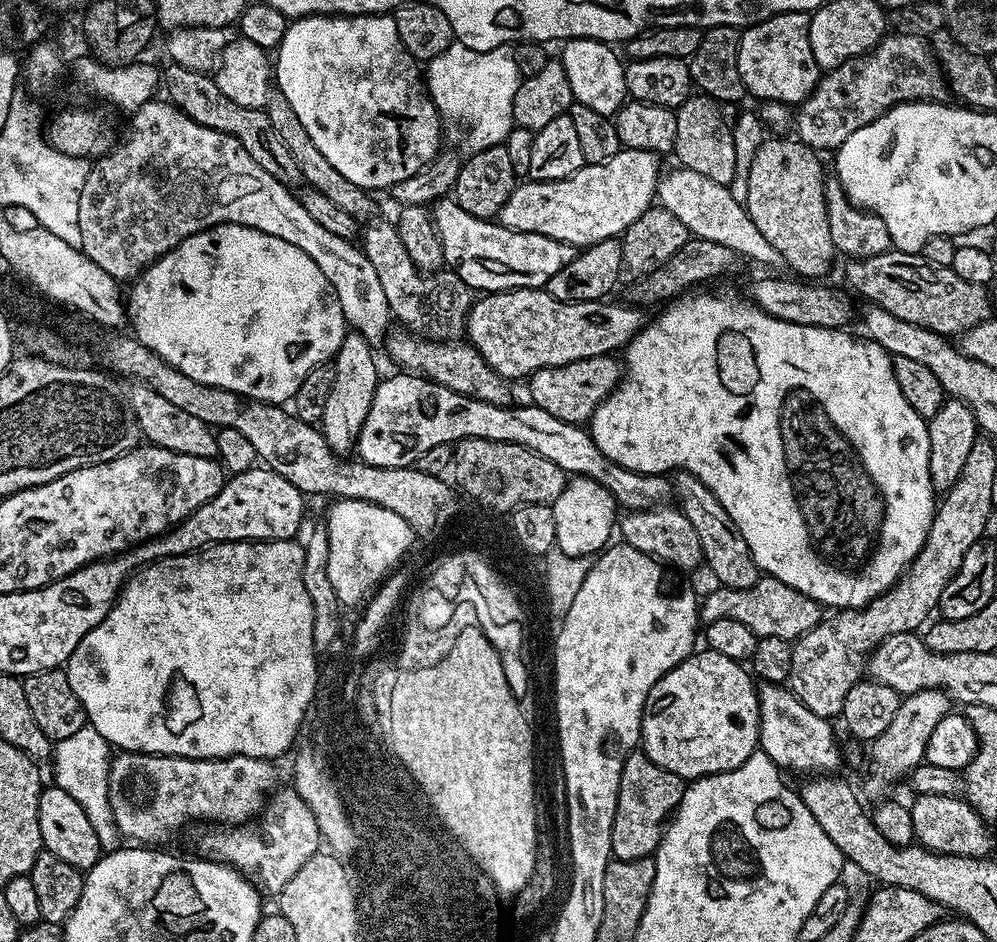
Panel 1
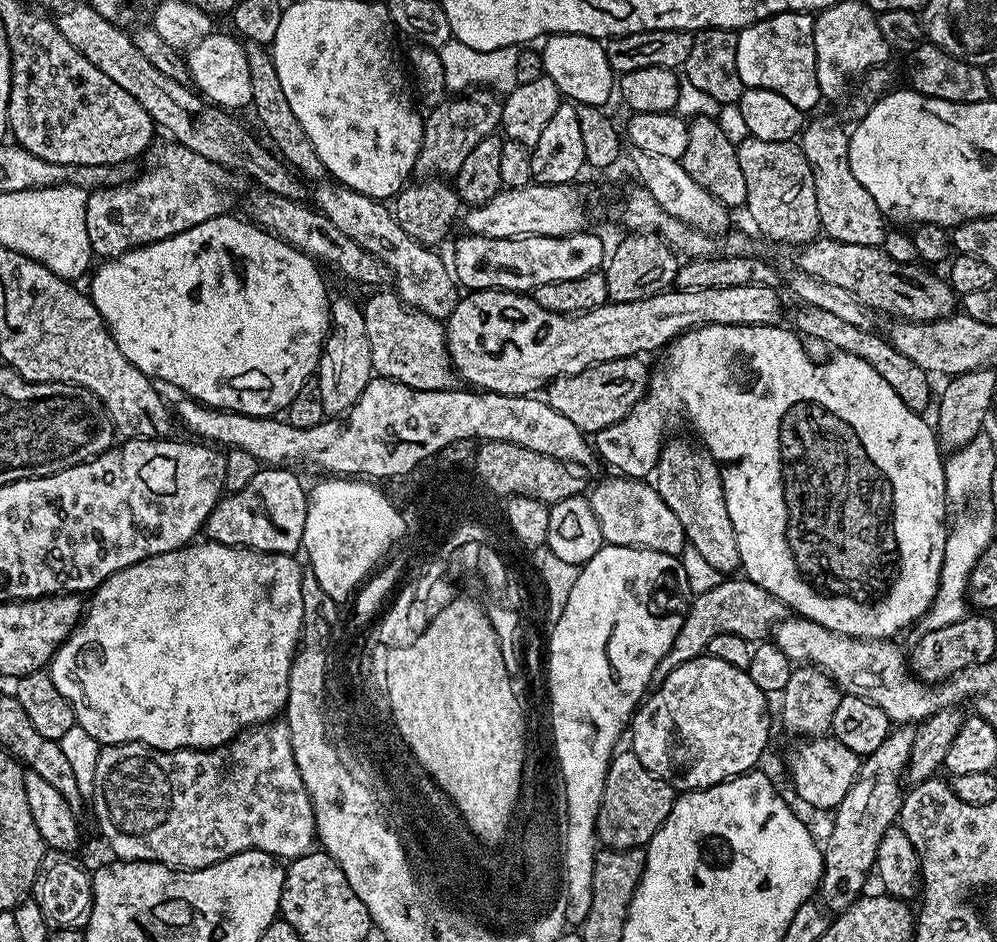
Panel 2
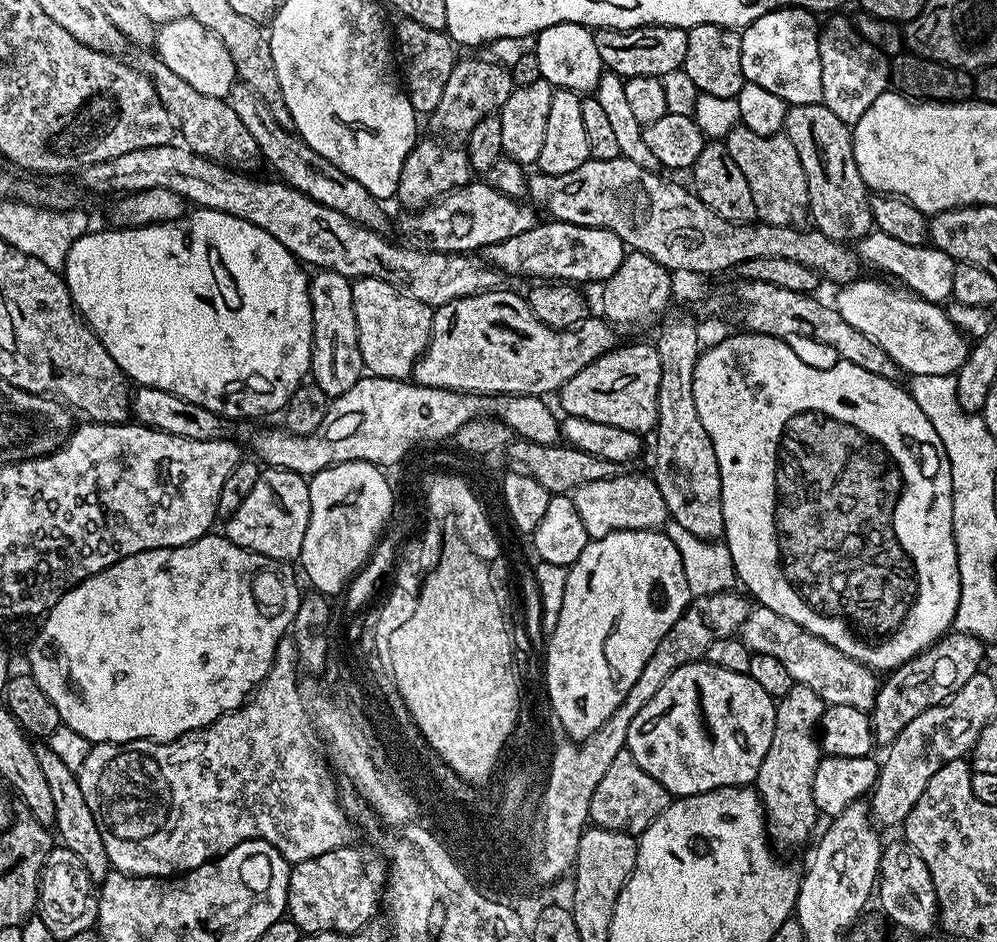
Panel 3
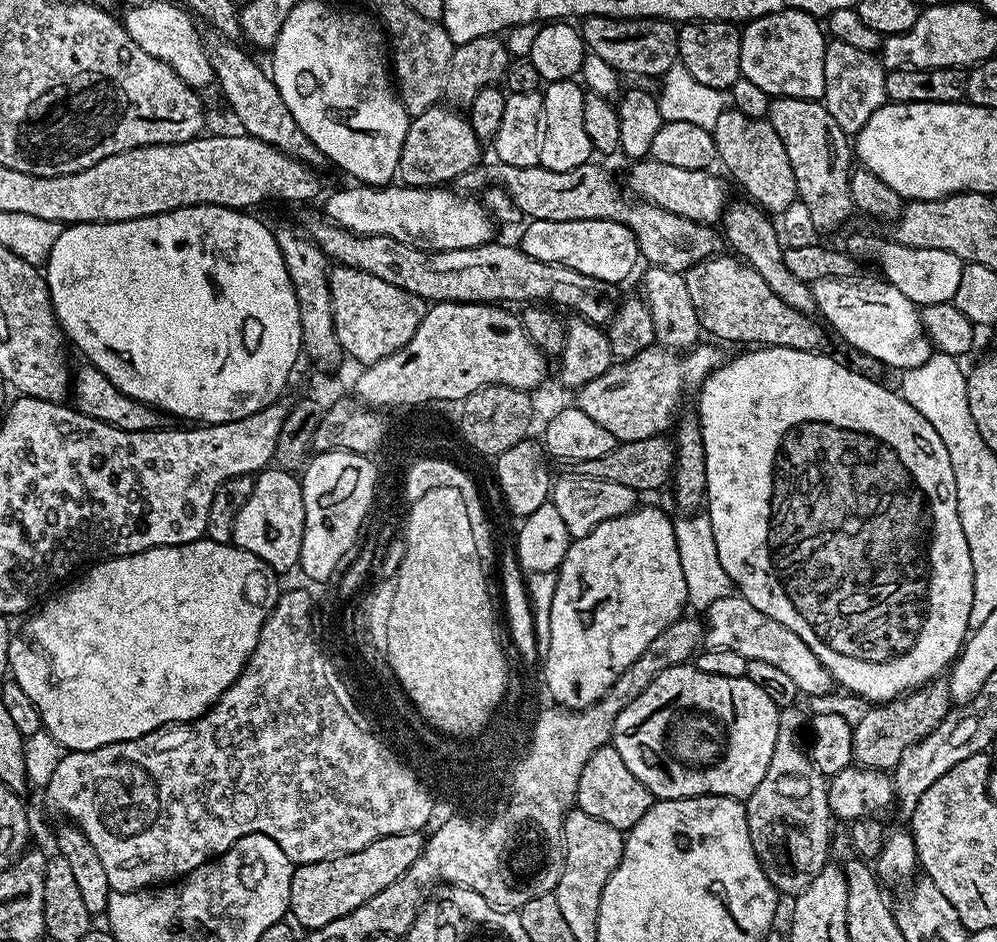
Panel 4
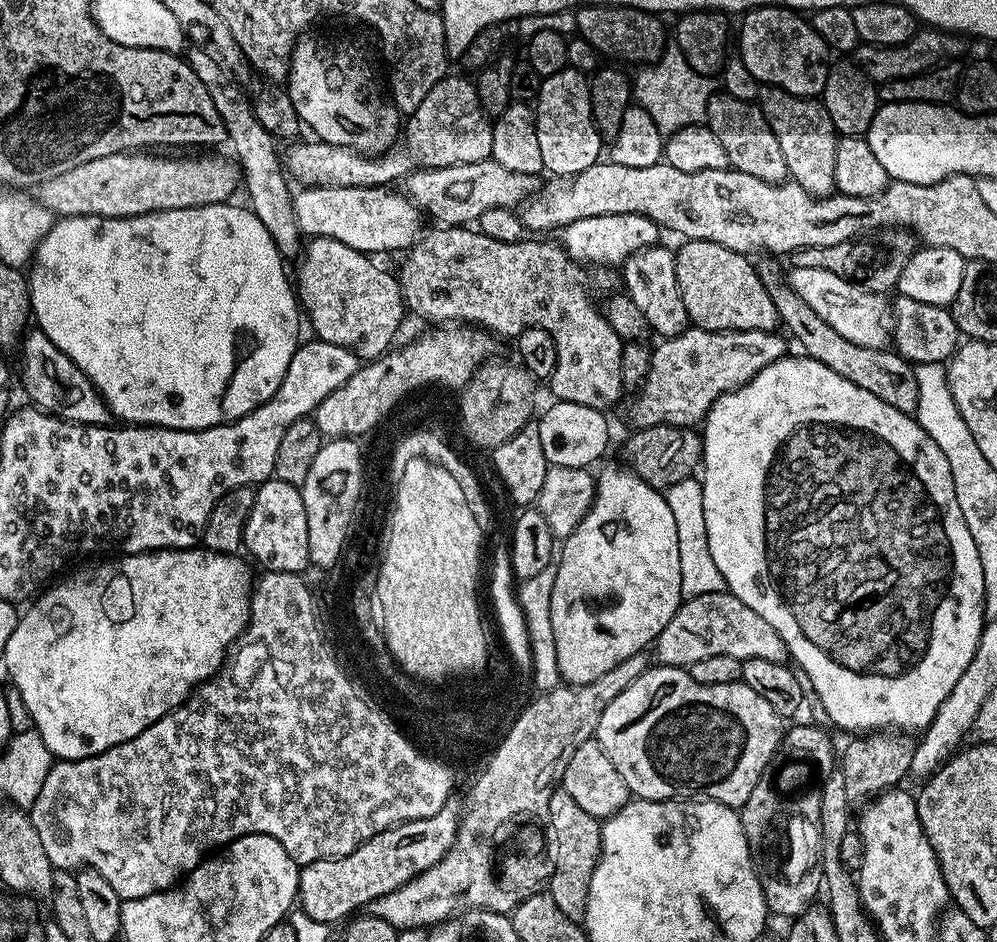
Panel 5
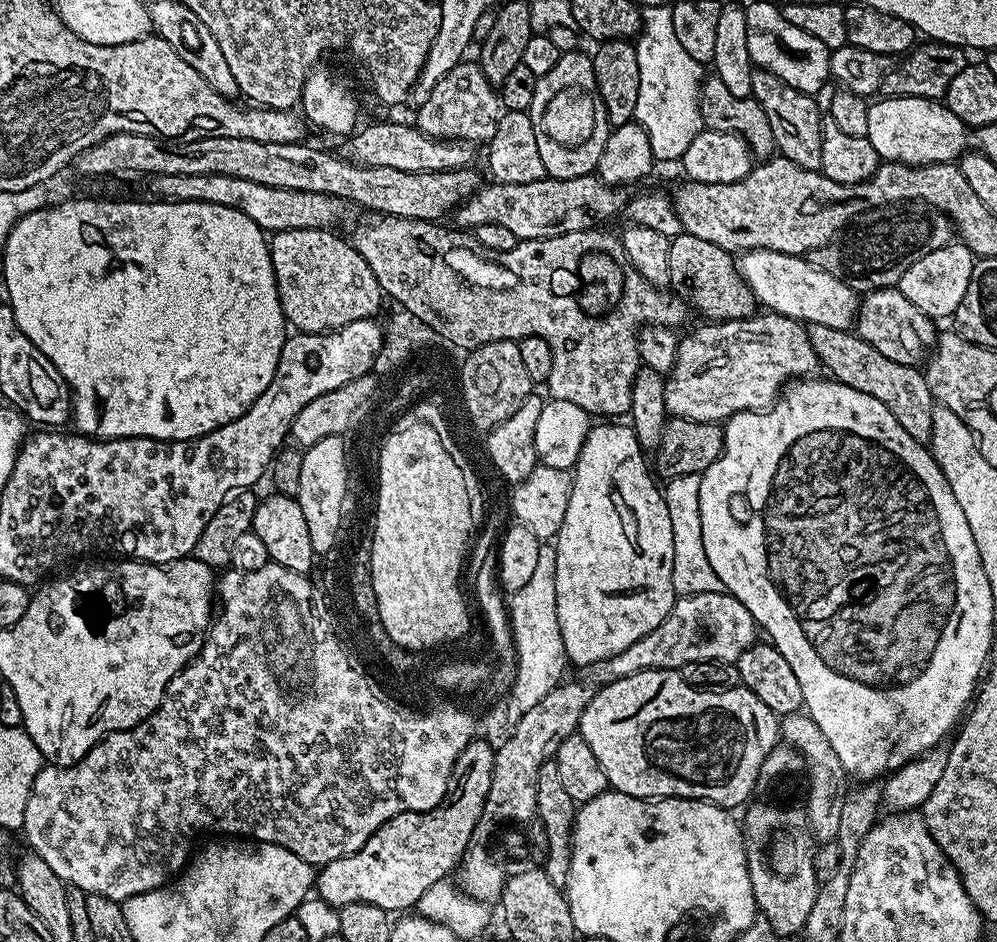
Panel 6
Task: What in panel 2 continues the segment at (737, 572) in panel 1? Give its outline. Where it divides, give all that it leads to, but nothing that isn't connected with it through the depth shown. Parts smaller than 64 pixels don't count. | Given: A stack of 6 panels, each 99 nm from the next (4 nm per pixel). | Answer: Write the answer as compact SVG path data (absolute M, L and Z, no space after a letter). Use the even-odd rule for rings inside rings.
M669 439L665 443L656 458L654 487L662 502L666 502L666 506L674 510L678 522L682 522L684 539L690 547L698 550L720 573L732 574L740 568L740 551L734 522L730 522L730 510L726 510L720 465L707 448L692 440Z

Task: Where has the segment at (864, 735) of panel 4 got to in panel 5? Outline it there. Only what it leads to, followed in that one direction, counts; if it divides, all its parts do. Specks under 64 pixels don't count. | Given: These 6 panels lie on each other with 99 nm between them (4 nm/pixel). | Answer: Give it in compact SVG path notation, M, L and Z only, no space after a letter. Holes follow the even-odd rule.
M868 734L863 738L852 738L848 745L845 746L844 752L842 748L842 755L838 760L838 770L844 776L844 781L846 782L846 798L848 799L849 805L852 806L863 806L868 803L869 800L881 796L884 792L888 791L890 788L895 788L897 786L903 785L905 782L904 775L907 777L912 769L912 759L914 758L914 750L916 749L917 741L913 739L911 735L908 734Z

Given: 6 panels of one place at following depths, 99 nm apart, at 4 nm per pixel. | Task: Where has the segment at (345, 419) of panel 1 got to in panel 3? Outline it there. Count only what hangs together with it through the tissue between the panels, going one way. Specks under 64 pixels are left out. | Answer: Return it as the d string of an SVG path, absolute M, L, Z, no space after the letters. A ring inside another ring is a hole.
M319 269L309 279L308 293L312 307L312 367L311 379L328 397L346 394L354 382L365 375L362 350L358 350L358 326L354 314L352 282L336 271Z

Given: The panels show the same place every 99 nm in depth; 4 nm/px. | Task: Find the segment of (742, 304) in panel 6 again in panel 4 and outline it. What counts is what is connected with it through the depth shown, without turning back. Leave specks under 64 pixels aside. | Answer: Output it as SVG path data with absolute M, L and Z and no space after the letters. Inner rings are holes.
M717 254L709 260L698 262L684 273L686 291L698 313L698 322L705 333L717 341L729 340L740 346L767 346L769 348L793 348L803 352L815 352L824 340L825 329L812 321L806 312L788 306L770 286L766 286L762 274L749 268L735 255Z

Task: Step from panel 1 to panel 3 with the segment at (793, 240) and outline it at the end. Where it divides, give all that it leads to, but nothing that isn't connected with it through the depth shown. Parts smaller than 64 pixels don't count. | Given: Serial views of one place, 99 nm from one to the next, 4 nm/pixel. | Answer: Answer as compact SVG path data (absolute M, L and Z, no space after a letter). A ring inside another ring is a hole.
M737 126L728 133L726 143L730 158L734 158L734 162L738 162L738 170L746 174L757 217L765 224L795 225L796 212L803 213L807 209L808 187L806 170L802 170L802 158L798 158L794 142L783 134L763 137L746 127Z

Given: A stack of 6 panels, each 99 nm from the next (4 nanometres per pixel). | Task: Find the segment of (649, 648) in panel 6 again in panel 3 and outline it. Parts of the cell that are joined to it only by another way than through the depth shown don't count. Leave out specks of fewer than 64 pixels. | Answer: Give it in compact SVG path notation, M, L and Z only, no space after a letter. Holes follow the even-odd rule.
M756 606L745 618L738 636L752 652L778 658L778 662L786 666L793 682L810 686L814 694L824 699L825 705L854 706L858 710L871 713L876 701L877 673L854 658L842 654L842 650L830 646L830 642L810 634L810 630L798 626L798 622L790 622L790 618L774 614L774 610Z

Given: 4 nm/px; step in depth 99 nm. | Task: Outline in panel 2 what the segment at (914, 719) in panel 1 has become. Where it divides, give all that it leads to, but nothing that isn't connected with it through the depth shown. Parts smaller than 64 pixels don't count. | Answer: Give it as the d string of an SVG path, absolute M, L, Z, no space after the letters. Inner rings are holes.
M900 726L889 732L886 742L882 742L882 746L878 746L878 750L874 750L869 756L861 759L856 780L850 786L850 790L846 790L846 798L842 798L842 802L834 810L836 825L833 826L832 833L828 836L828 845L825 843L822 848L824 854L824 873L820 879L818 889L819 899L829 913L843 912L855 900L860 899L862 893L865 891L864 883L868 880L868 872L870 876L876 863L878 842L882 842L882 834L886 834L886 830L897 823L900 815L900 802L902 799L900 779L901 782L905 779L905 768L908 765L911 744L914 742L914 738L914 731L908 726Z

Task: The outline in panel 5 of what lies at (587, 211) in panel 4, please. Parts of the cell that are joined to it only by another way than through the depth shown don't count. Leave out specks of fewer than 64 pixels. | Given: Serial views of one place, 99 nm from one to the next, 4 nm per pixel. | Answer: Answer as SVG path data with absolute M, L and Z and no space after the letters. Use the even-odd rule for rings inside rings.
M489 158L482 162L462 162L458 166L417 167L404 177L402 192L425 217L433 216L437 225L468 226L485 210L494 210L494 206L515 209L523 204L538 191L536 182L536 176L506 170L506 166Z

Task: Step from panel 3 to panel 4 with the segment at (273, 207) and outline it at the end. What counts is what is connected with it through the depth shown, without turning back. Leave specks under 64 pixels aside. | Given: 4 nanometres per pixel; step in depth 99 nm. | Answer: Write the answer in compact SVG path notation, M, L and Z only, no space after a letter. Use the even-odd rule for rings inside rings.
M320 214L309 218L306 232L329 261L374 274L375 277L382 278L425 302L551 302L553 305L561 304L556 305L561 309L569 308L581 320L607 326L614 318L622 299L621 289L617 285L602 282L602 278L590 278L590 274L578 274L578 270L570 270L570 266L538 262L538 258L530 258L530 254L526 254L515 243L489 242L462 250L423 252L421 248L403 244L389 236L360 236Z

